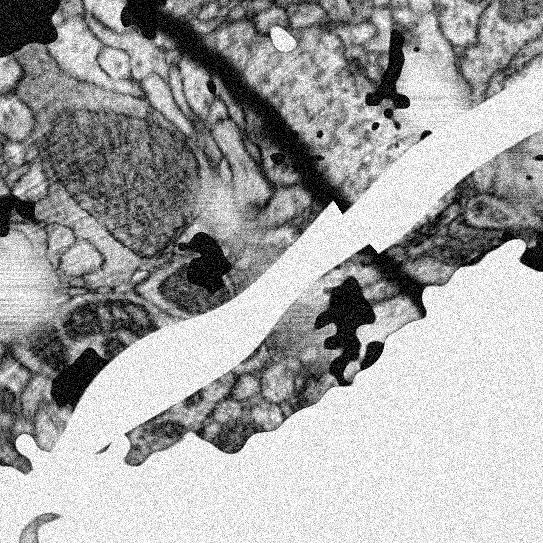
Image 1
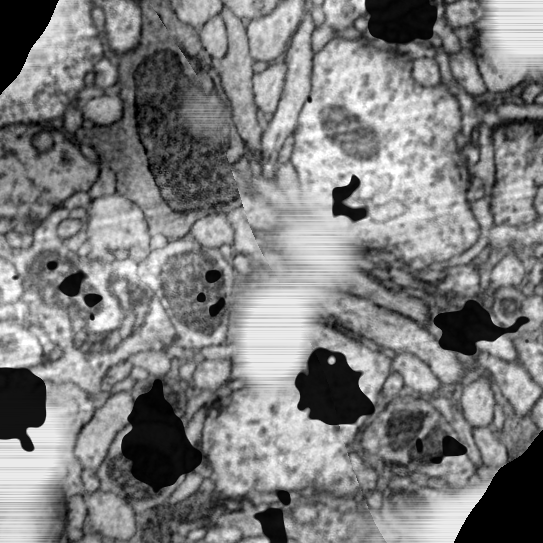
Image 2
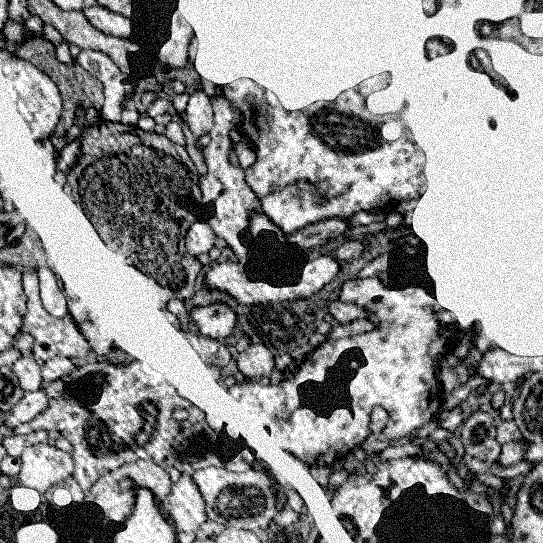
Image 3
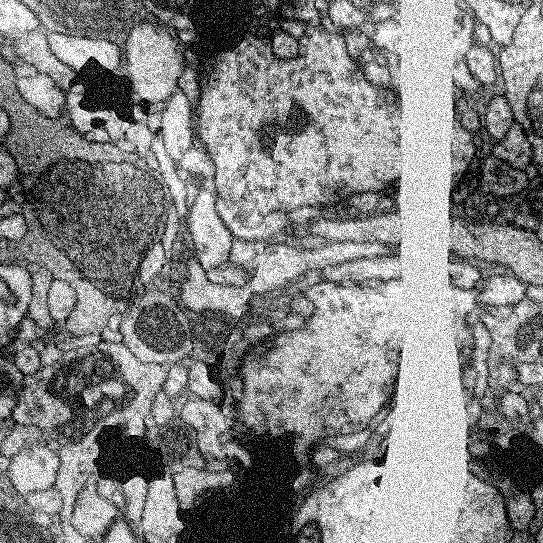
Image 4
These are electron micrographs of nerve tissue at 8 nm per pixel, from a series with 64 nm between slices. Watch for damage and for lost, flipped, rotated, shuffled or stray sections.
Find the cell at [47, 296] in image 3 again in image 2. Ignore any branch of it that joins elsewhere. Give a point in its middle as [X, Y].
[113, 223]

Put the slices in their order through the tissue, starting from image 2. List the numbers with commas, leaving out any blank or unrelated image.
2, 1, 4, 3

